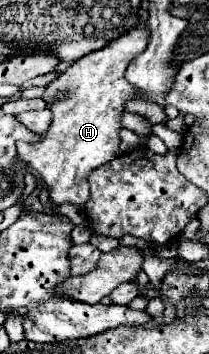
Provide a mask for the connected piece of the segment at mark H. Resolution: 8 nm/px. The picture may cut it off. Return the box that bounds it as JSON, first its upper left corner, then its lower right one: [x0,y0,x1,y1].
[17,22,149,206]

